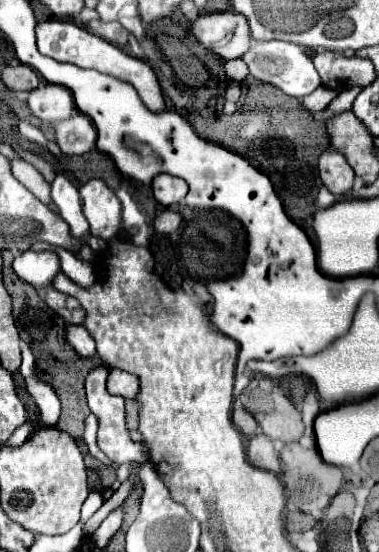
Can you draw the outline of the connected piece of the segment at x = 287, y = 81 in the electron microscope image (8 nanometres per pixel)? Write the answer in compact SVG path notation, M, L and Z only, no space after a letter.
M286 41L254 43L244 53L242 59L250 67L250 75L254 75L256 79L260 79L264 83L272 83L274 87L282 89L286 95L296 97L296 99L310 95L314 89L318 89L322 85L322 79L312 63L312 57L308 55L308 51L304 47L298 47L294 43L286 43Z

